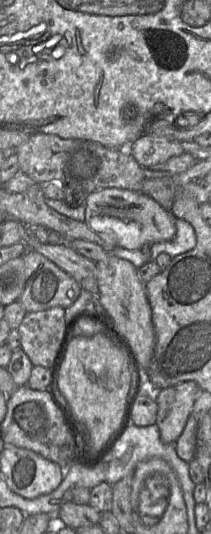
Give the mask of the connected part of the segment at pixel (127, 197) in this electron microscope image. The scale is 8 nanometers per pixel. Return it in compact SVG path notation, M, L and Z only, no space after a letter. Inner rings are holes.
M105 188L87 194L84 206L86 225L116 247L136 250L145 244L170 241L176 233L176 218L169 210L142 192Z

